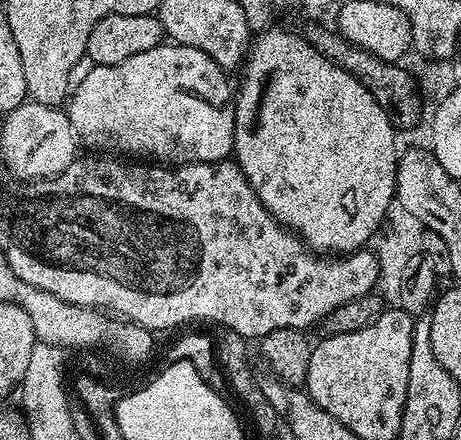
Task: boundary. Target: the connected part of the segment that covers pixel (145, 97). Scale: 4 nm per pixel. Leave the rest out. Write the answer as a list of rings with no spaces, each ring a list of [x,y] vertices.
[[[164,41],[158,47],[145,49],[145,53],[137,53],[137,57],[129,57],[129,61],[121,61],[121,65],[94,67],[85,81],[70,92],[65,110],[76,140],[92,147],[92,152],[138,157],[159,165],[216,163],[235,150],[233,83],[227,79],[228,72],[201,49]]]

